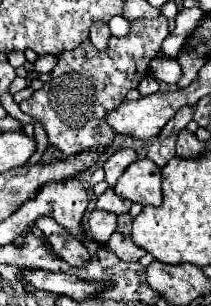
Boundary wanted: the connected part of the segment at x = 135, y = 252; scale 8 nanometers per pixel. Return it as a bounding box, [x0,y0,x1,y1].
[107,232,147,262]

